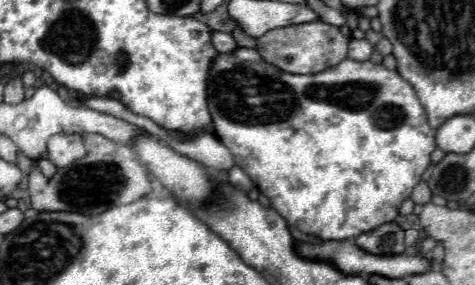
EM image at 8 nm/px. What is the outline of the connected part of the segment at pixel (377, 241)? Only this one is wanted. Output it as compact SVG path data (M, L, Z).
M394 221L384 223L374 231L356 237L356 245L372 255L402 255L406 251L404 229Z

